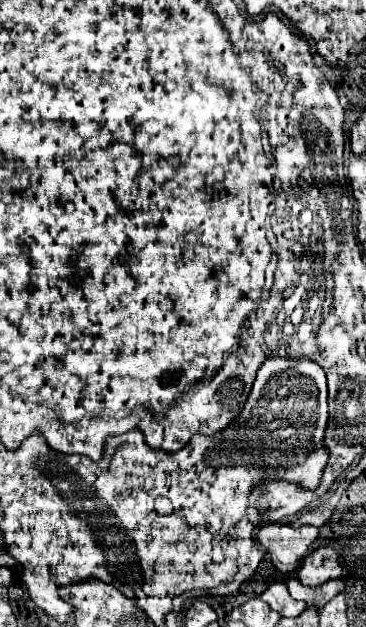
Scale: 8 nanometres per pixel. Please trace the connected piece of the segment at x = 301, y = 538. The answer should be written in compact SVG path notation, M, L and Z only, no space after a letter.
M270 523L260 529L258 539L278 571L294 573L302 565L310 547L316 543L318 529L312 525L292 527Z

